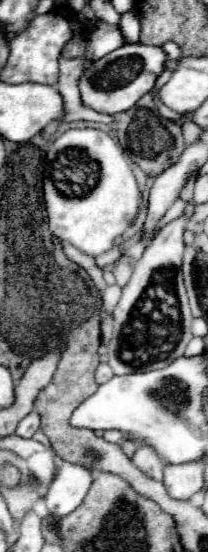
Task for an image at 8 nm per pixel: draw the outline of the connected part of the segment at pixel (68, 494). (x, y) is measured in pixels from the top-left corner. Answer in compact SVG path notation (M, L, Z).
M54 457L54 463L58 467L58 477L48 487L44 499L48 515L66 517L82 503L94 477L86 467L66 463L60 457Z

